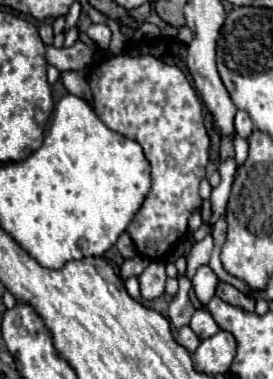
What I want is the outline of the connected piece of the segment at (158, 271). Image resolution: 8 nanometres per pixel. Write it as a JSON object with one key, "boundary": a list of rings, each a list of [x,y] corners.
{"boundary":[[[152,260],[148,264],[148,268],[138,276],[138,282],[140,282],[142,298],[146,298],[146,300],[158,298],[164,292],[164,284],[166,284],[164,262],[162,260]]]}

